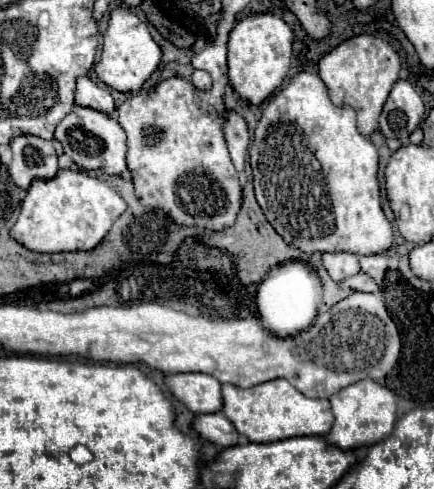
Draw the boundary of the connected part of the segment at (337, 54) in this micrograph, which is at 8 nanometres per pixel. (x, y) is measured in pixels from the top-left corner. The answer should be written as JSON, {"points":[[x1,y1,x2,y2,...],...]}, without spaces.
{"points":[[374,34,354,36,336,46,318,62,318,74,322,82,330,88,330,100,334,100,334,104,338,106,348,104,356,110,358,130,364,136,370,136,374,130,378,130,378,116,382,112,390,88,400,76,400,68,402,60,394,46]]}

